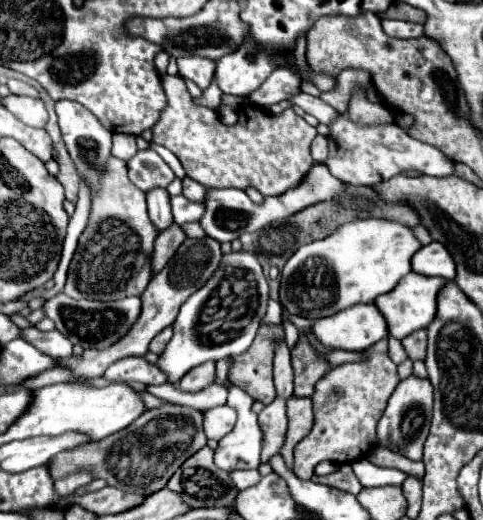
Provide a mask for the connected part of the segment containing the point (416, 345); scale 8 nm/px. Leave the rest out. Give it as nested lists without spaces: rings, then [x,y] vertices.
[[[419,329],[417,333],[411,333],[409,337],[403,339],[403,347],[409,355],[411,361],[415,359],[425,359],[425,347],[427,347],[427,331]]]

